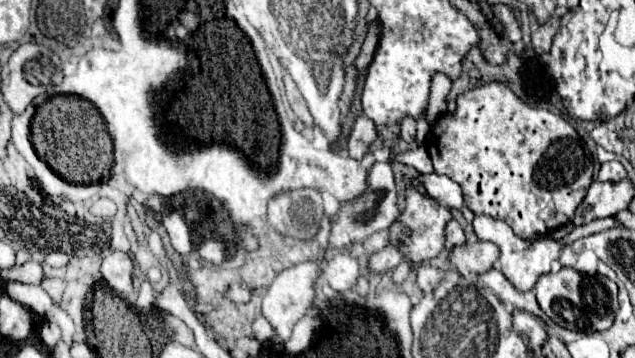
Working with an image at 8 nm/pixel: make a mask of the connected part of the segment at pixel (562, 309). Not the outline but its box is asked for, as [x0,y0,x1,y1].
[535,268,617,332]

